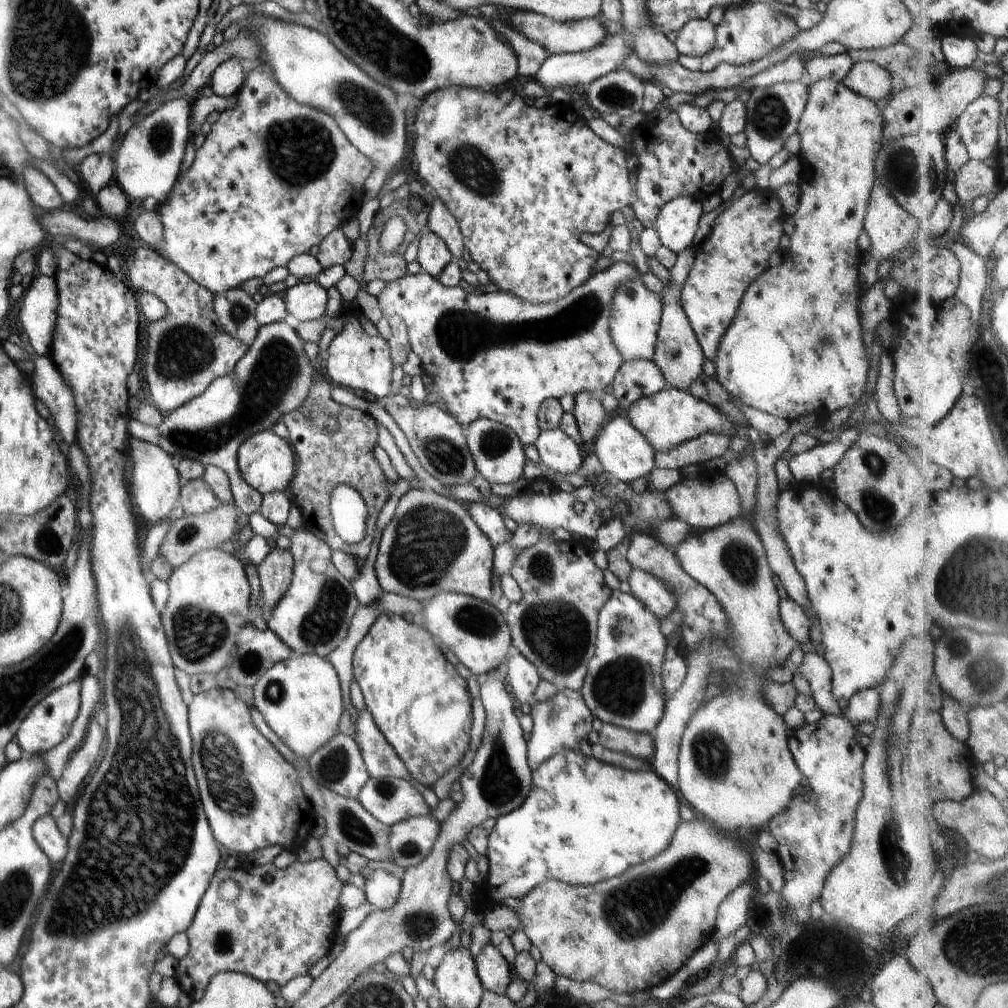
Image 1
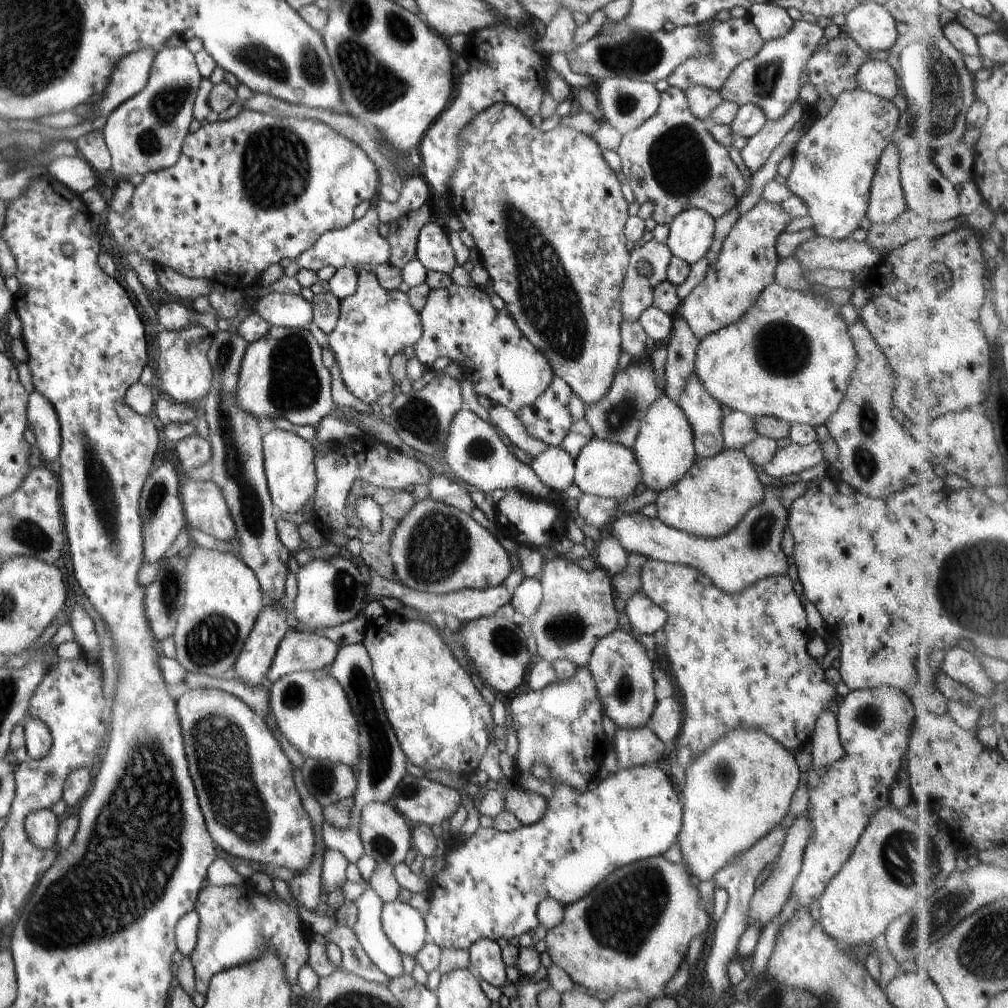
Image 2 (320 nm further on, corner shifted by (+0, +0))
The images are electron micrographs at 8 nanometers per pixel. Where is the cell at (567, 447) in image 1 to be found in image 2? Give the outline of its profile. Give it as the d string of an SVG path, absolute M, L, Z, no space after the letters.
M550 446L532 459L532 470L552 492L559 493L573 485L575 459L562 446Z

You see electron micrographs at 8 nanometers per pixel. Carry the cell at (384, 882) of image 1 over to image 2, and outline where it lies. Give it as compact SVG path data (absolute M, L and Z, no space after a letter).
M398 899L383 903L381 923L401 955L415 958L428 940L427 924L420 911Z

